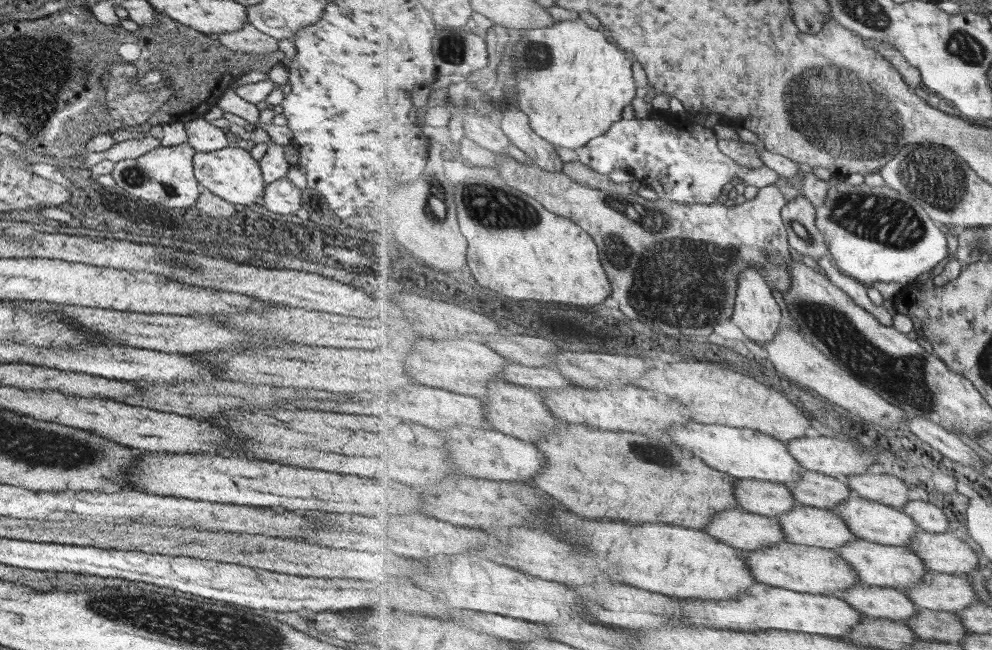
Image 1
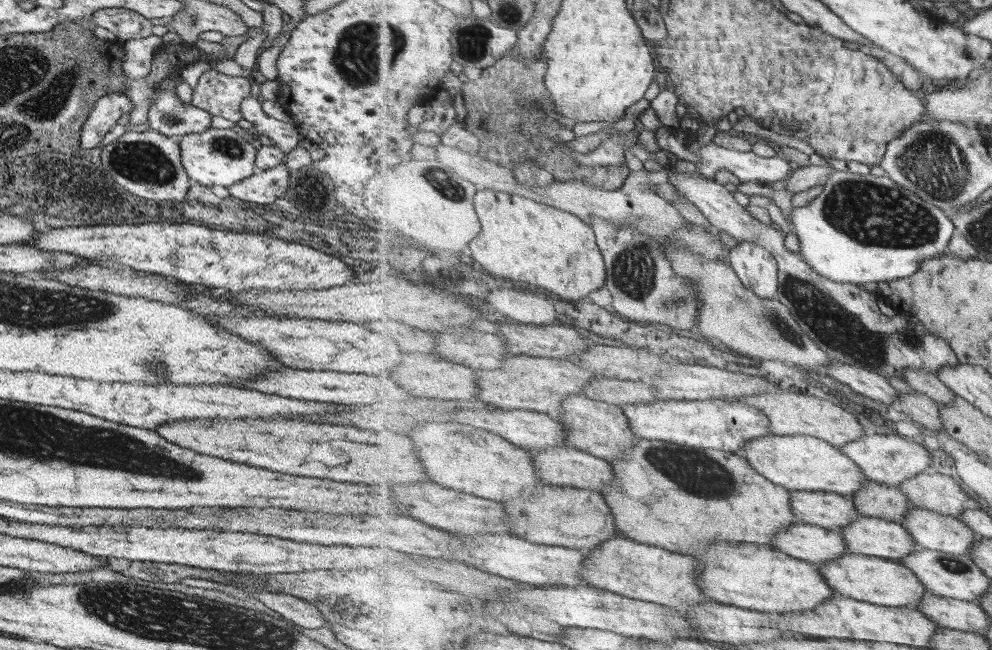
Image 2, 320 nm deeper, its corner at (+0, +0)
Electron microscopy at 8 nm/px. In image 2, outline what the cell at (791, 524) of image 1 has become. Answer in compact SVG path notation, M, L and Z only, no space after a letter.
M861 516L839 529L848 542L848 552L899 560L920 547L913 535L898 522Z

